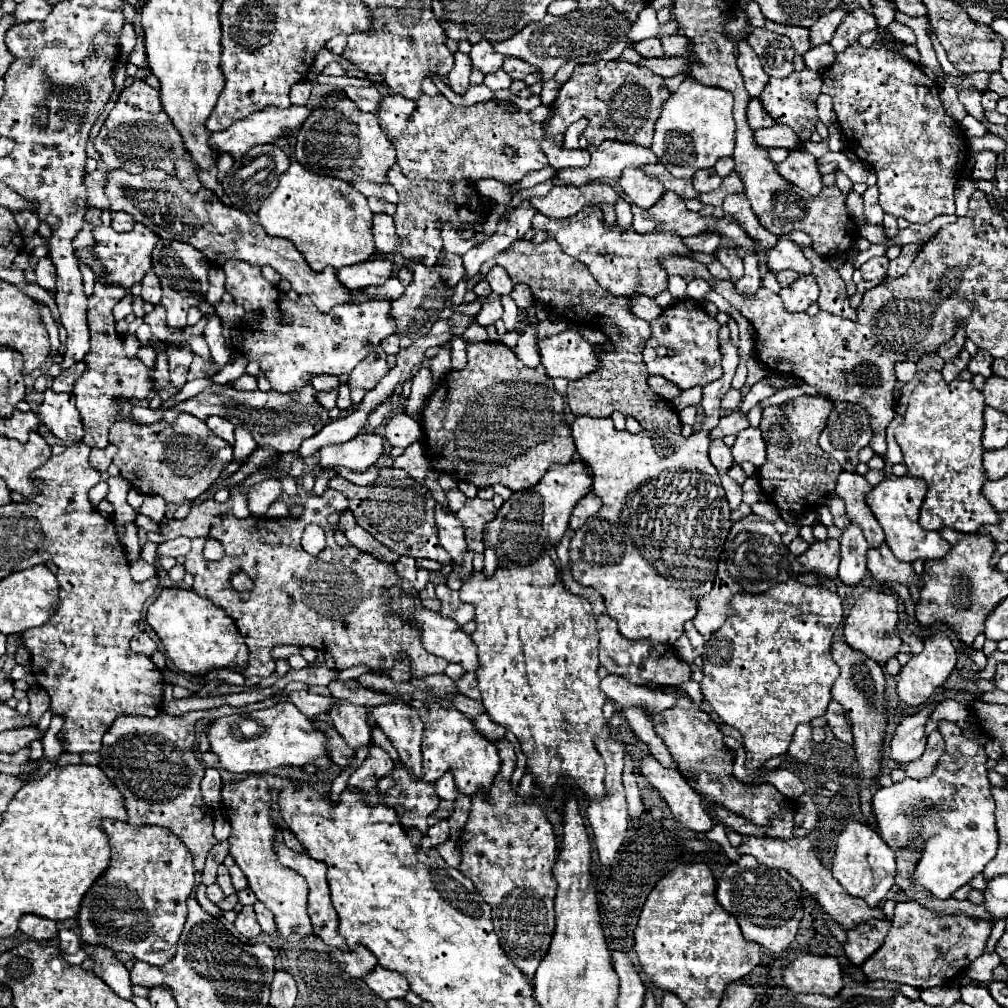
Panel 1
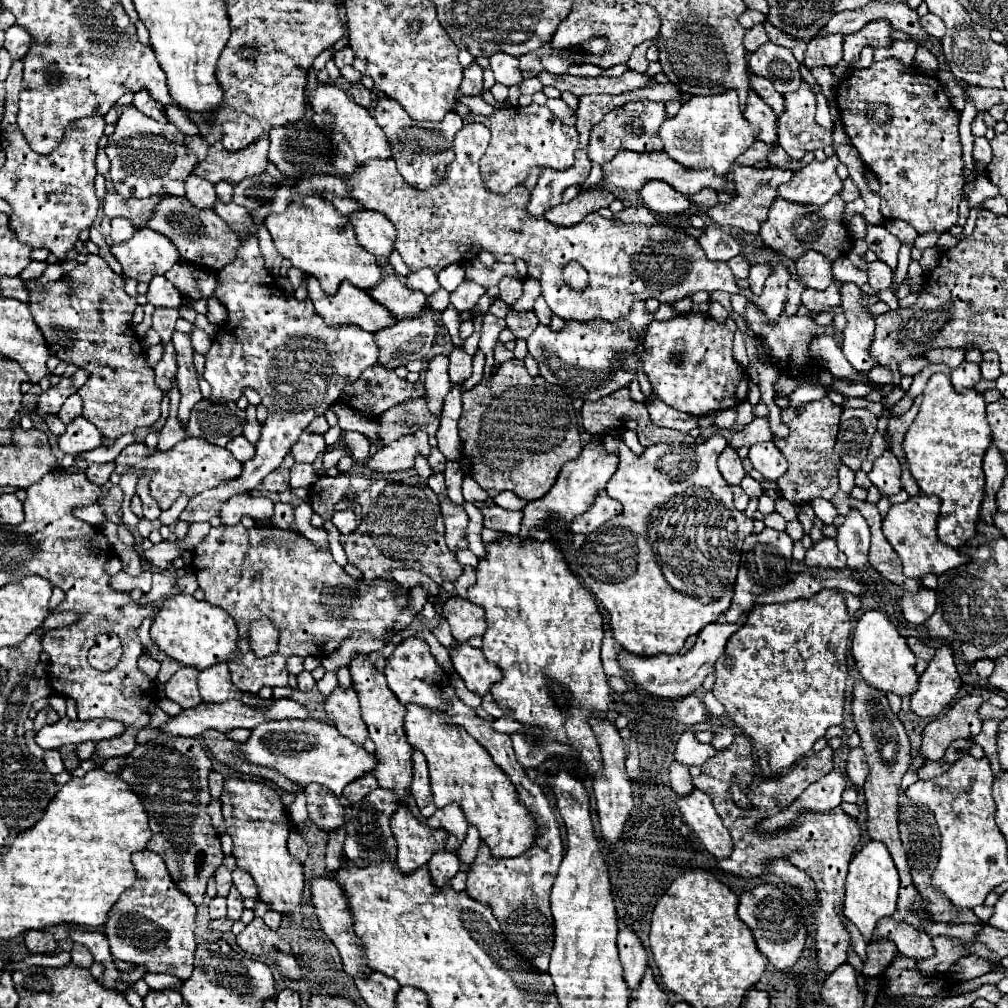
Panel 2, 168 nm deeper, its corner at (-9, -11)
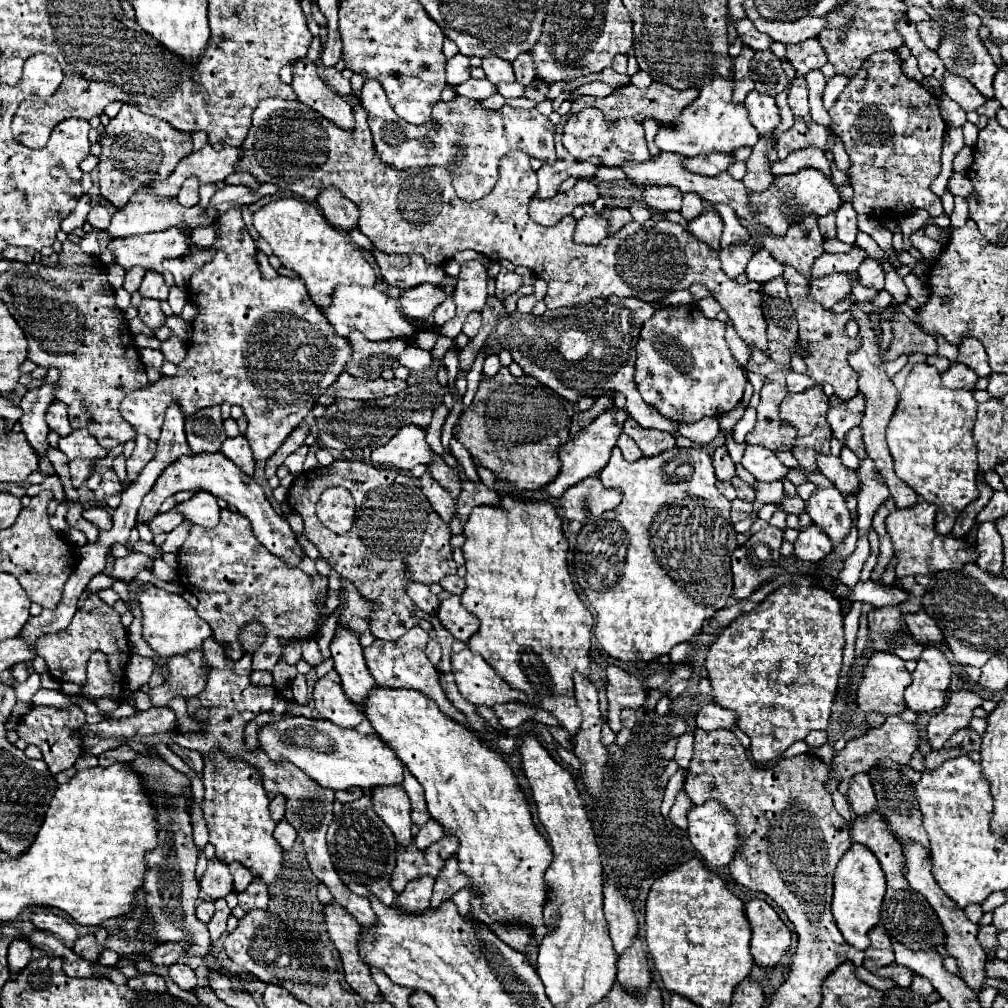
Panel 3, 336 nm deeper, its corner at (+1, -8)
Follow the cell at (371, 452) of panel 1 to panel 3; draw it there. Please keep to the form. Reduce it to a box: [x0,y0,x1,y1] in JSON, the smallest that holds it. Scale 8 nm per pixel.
[373,424,431,470]

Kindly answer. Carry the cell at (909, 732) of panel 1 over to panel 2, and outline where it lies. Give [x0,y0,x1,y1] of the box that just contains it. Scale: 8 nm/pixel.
[921,695,981,761]

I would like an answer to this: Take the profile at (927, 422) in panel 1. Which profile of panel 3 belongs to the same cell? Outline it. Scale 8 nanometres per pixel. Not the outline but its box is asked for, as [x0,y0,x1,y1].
[887,362,979,534]

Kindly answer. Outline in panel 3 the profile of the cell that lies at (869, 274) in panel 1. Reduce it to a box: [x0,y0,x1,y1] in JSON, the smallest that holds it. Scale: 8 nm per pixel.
[857,258,883,290]

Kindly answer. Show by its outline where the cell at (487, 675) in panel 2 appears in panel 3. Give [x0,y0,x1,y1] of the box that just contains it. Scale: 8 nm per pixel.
[451,648,525,706]

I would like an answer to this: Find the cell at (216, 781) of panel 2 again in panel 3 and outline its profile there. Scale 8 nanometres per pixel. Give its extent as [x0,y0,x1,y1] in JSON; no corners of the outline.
[169,744,203,778]

